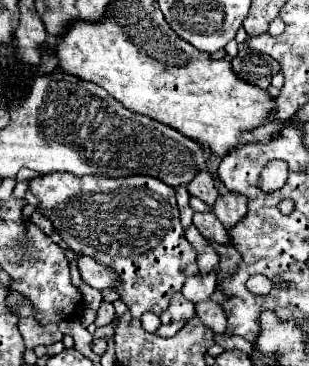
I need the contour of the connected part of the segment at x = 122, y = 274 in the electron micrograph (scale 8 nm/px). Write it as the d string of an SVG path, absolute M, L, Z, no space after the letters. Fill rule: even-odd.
M48 173L34 177L30 181L30 191L40 201L38 211L52 221L62 241L66 241L74 253L88 255L116 273L118 281L114 285L114 291L118 291L120 301L126 303L134 319L140 319L146 311L162 315L164 309L168 309L170 299L182 289L184 281L200 273L196 265L196 251L186 241L184 229L180 225L176 193L170 185L156 177L136 175L110 179L88 175L78 179L70 173Z

